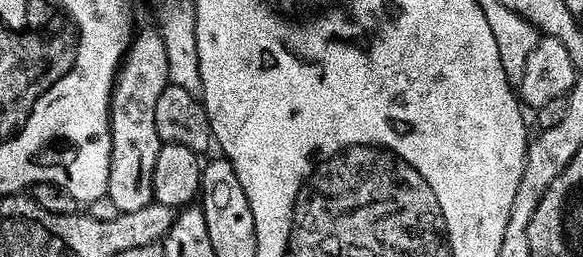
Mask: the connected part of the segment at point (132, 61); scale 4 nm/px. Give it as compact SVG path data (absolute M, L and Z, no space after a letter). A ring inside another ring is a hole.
M156 29L145 30L136 35L129 44L129 50L121 60L121 68L117 71L117 80L113 83L113 97L109 100L109 139L111 140L111 168L109 169L109 197L120 213L135 212L135 208L143 208L153 201L153 177L155 176L155 160L159 157L159 148L163 145L159 132L155 132L155 104L163 92L163 88L169 85L167 76L167 48L163 48L163 40Z

